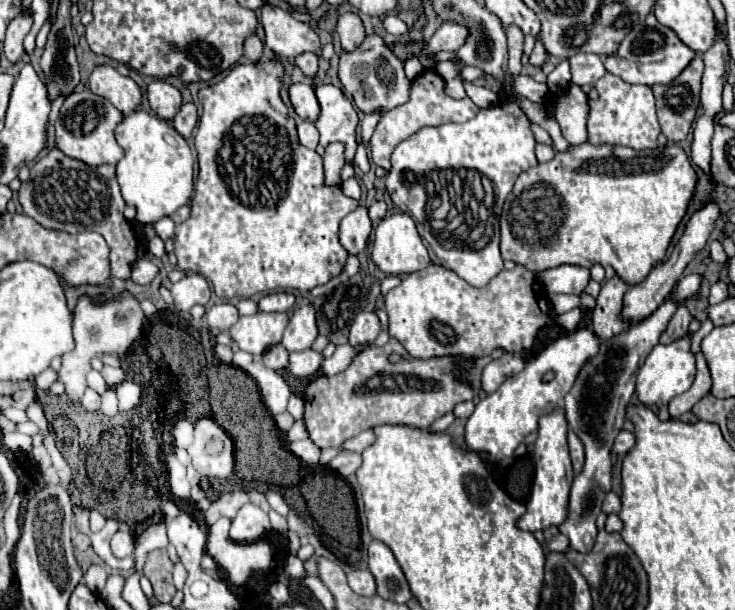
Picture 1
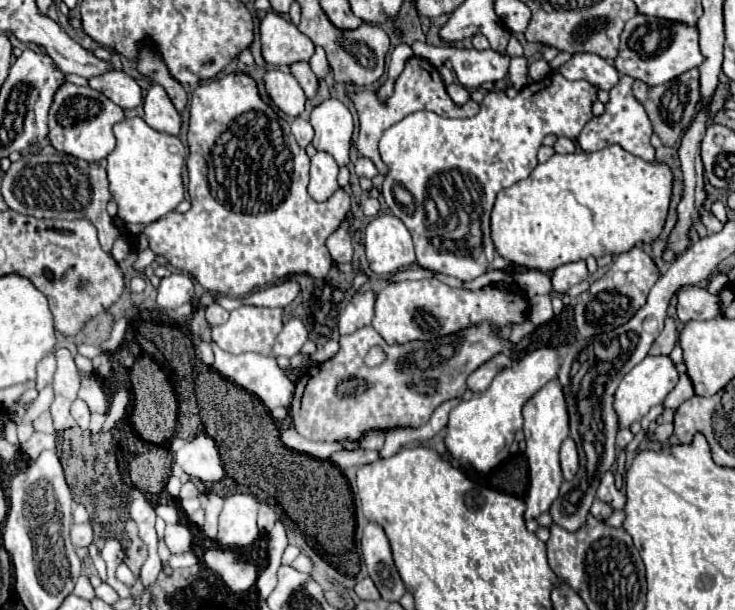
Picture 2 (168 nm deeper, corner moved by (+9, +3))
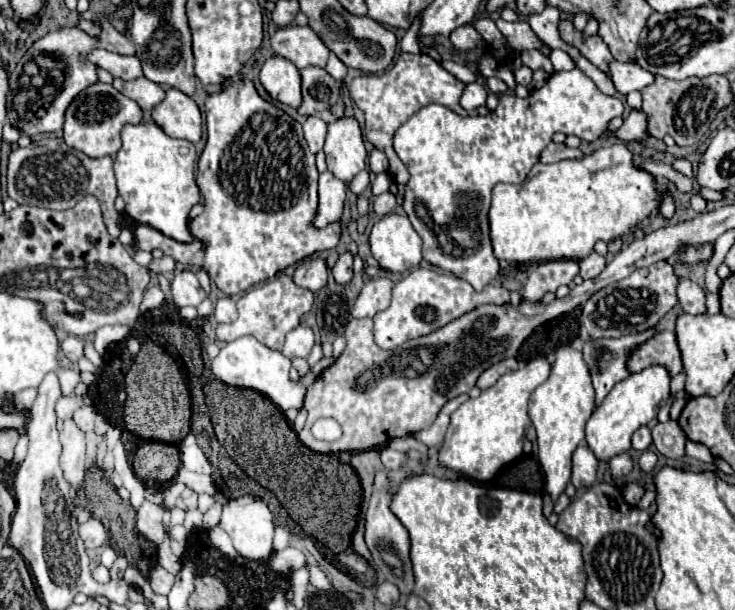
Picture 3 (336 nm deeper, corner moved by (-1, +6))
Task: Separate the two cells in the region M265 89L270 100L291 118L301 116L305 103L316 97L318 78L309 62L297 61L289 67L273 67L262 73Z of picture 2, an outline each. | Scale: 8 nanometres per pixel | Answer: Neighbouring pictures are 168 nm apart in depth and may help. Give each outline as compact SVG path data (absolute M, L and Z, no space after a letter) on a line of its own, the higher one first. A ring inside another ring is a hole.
M297 61L293 65L287 67L289 73L294 75L294 78L298 81L298 84L302 86L304 90L305 97L310 100L316 97L318 89L318 78L316 74L312 72L309 62L307 61Z
M273 67L262 73L261 78L265 82L265 89L270 100L291 118L301 116L305 110L305 97L302 86L288 69Z

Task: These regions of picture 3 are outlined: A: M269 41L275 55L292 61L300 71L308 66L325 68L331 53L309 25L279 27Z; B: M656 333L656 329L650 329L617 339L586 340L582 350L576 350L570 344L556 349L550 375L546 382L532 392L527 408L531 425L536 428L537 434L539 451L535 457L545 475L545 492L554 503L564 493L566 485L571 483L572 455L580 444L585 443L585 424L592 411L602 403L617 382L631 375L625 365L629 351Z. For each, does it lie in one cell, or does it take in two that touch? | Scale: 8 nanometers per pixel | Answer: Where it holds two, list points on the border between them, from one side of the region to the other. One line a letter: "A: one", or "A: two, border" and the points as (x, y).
A: one
B: two, border (582, 350), (582, 356), (586, 360), (590, 371), (595, 406)

